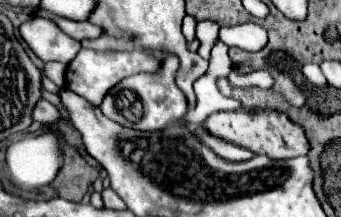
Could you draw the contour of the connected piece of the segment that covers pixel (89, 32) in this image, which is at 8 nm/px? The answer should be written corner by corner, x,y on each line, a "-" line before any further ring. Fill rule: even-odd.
52,18
68,36
76,38
76,40
84,40
84,38
96,38
102,34
102,28
92,24
92,22
72,22
66,18

